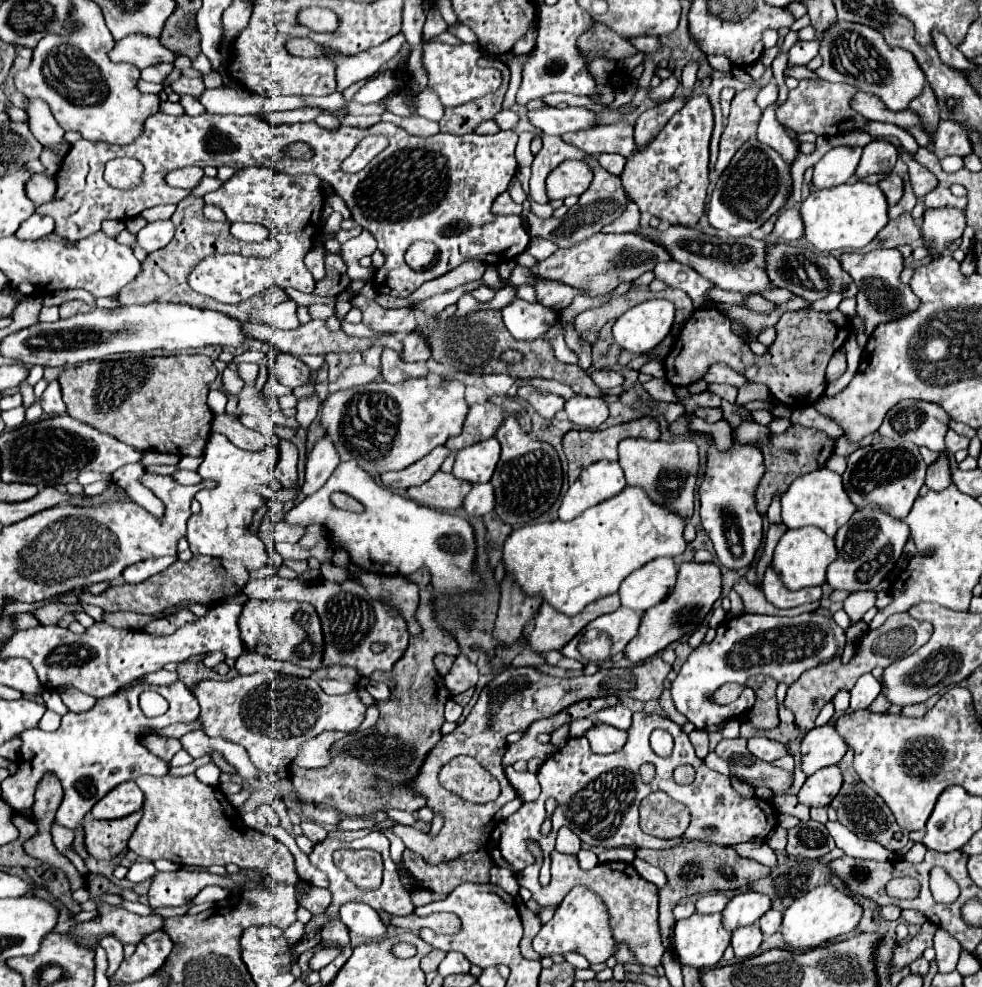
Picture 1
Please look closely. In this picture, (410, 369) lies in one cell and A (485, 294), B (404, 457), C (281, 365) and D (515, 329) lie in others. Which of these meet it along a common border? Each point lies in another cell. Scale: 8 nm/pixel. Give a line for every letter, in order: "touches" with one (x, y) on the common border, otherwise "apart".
A: apart
B: touches (405, 381)
C: apart
D: apart

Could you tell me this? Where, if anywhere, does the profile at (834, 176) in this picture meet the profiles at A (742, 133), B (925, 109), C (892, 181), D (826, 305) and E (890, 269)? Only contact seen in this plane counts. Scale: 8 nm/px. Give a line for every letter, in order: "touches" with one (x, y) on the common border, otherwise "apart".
A: apart
B: apart
C: apart
D: apart
E: apart

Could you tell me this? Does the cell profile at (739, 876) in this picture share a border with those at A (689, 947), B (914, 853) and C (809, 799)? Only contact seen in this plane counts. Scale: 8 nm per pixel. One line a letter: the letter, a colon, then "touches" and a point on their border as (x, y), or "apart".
A: touches (672, 935)
B: apart
C: apart

